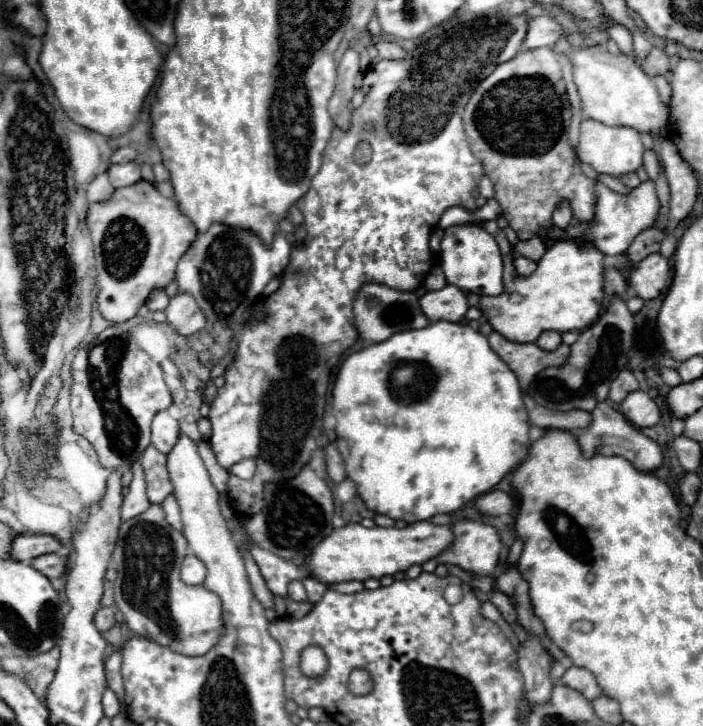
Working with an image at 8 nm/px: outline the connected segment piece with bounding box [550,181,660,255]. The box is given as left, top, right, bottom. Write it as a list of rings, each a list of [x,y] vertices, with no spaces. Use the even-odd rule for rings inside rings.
[[[644,181],[640,187],[632,189],[630,195],[618,195],[614,191],[610,191],[604,185],[596,185],[596,195],[598,195],[598,205],[596,205],[596,217],[592,223],[576,223],[570,225],[566,231],[554,229],[554,233],[550,233],[550,237],[560,239],[564,235],[568,235],[570,239],[590,239],[594,241],[594,245],[606,253],[606,255],[622,255],[626,253],[626,249],[630,247],[630,243],[634,241],[634,237],[652,227],[658,215],[658,197],[656,197],[656,189],[654,189],[654,181]]]

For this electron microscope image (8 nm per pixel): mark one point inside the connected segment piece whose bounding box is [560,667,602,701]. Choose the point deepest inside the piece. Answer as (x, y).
(576, 677)

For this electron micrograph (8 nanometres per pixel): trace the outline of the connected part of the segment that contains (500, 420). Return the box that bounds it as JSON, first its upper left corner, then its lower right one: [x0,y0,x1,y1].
[332,321,530,523]

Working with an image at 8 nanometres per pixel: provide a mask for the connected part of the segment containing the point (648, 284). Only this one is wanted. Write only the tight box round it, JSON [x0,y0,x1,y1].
[628,253,670,299]

